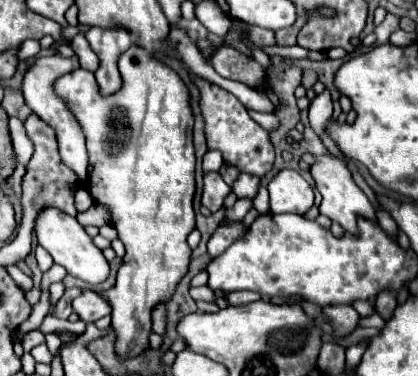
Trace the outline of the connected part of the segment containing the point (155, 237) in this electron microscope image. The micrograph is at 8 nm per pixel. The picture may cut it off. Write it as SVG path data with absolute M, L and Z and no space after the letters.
M130 46L120 56L118 68L122 76L122 88L114 94L102 94L94 74L84 68L60 76L54 82L54 92L74 114L86 136L86 150L90 156L86 178L88 192L94 202L102 204L110 212L110 224L118 230L118 238L126 246L126 254L118 268L116 286L102 294L112 306L112 326L118 336L116 352L120 356L138 356L144 348L148 348L152 308L172 296L176 284L188 270L192 254L186 238L194 230L194 114L190 106L190 92L184 80L170 66L156 60L148 50Z

